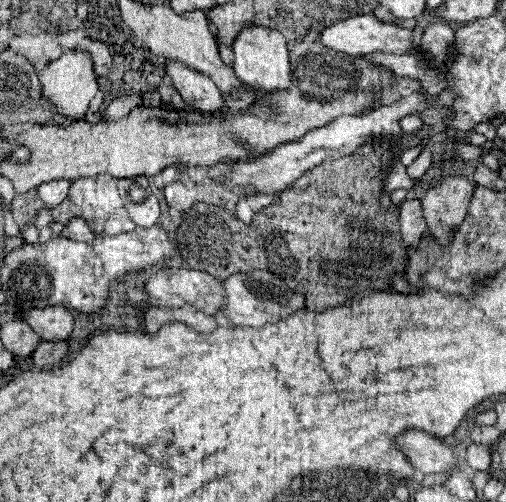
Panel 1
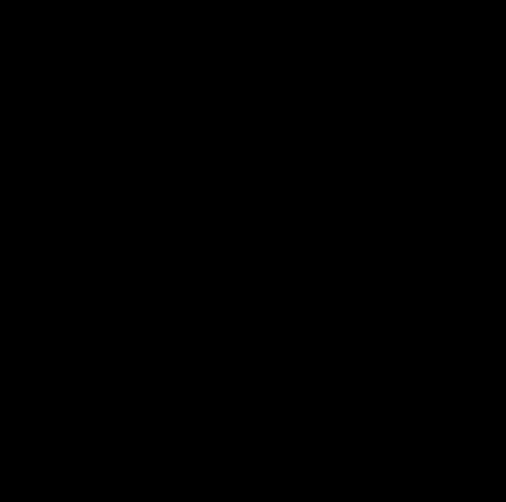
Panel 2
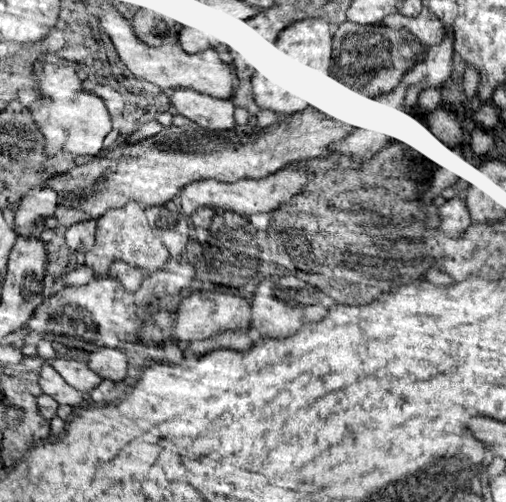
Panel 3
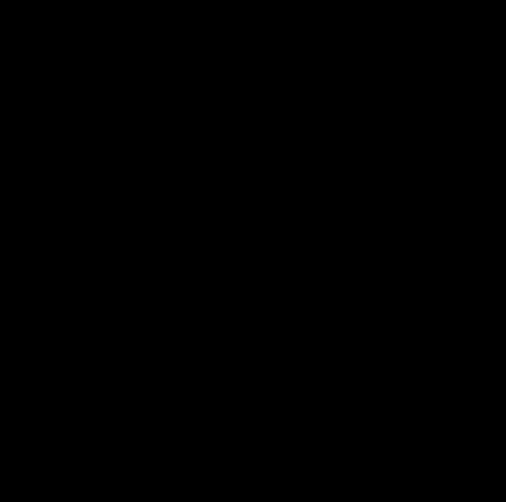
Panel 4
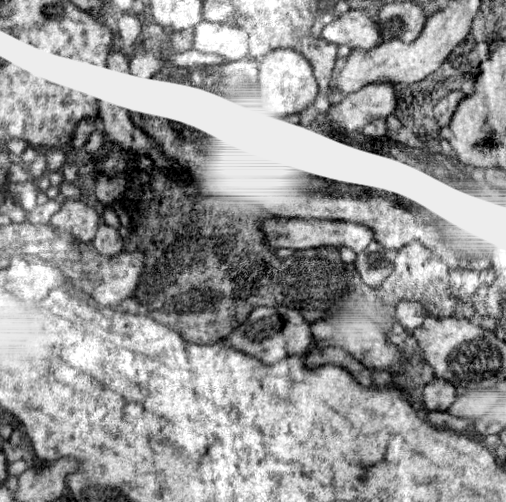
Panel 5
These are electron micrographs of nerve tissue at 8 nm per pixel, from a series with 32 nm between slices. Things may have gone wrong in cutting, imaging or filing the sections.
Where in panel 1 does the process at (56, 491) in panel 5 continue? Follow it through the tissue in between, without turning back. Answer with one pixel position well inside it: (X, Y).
(428, 455)

